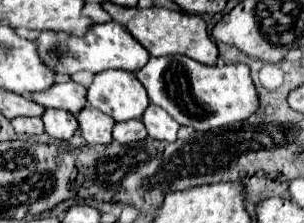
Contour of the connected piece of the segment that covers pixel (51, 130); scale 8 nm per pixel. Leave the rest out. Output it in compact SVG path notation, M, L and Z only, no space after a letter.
M47 109L43 115L43 123L45 123L45 131L61 141L67 141L75 135L75 131L79 129L77 117L65 109Z

